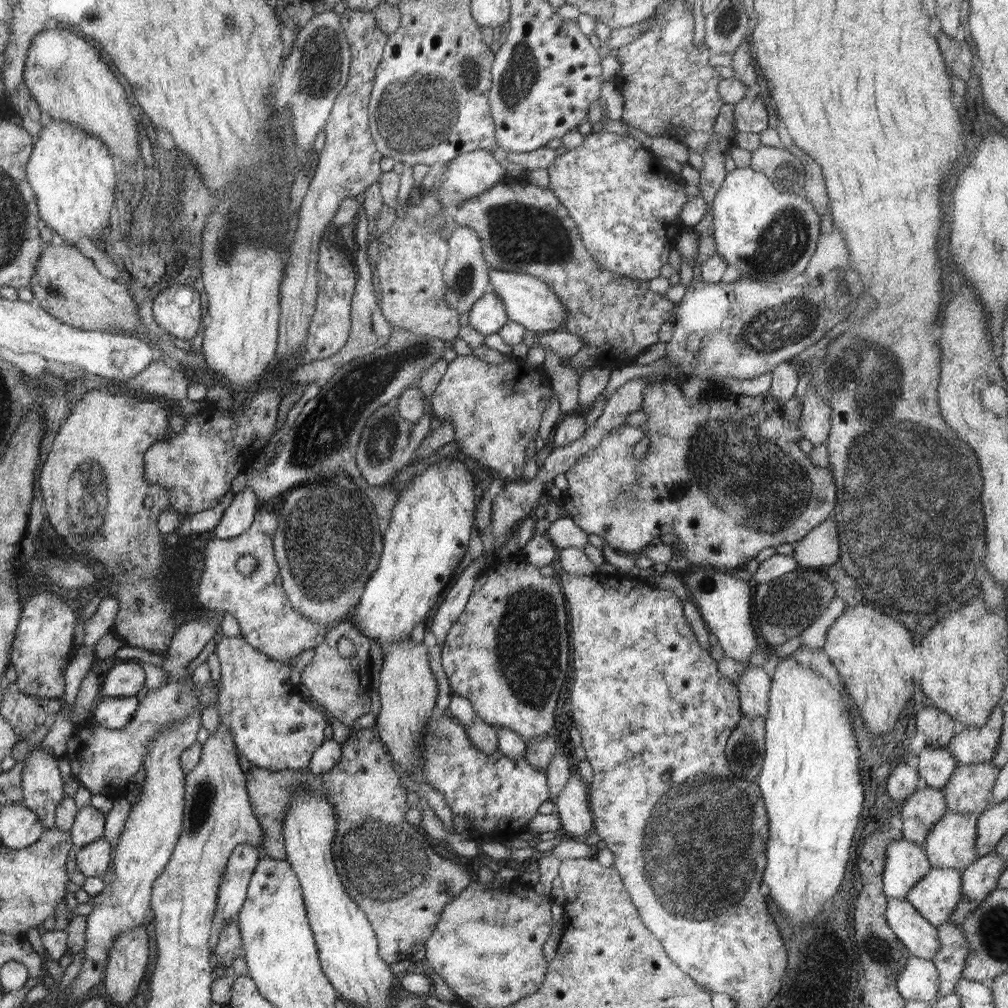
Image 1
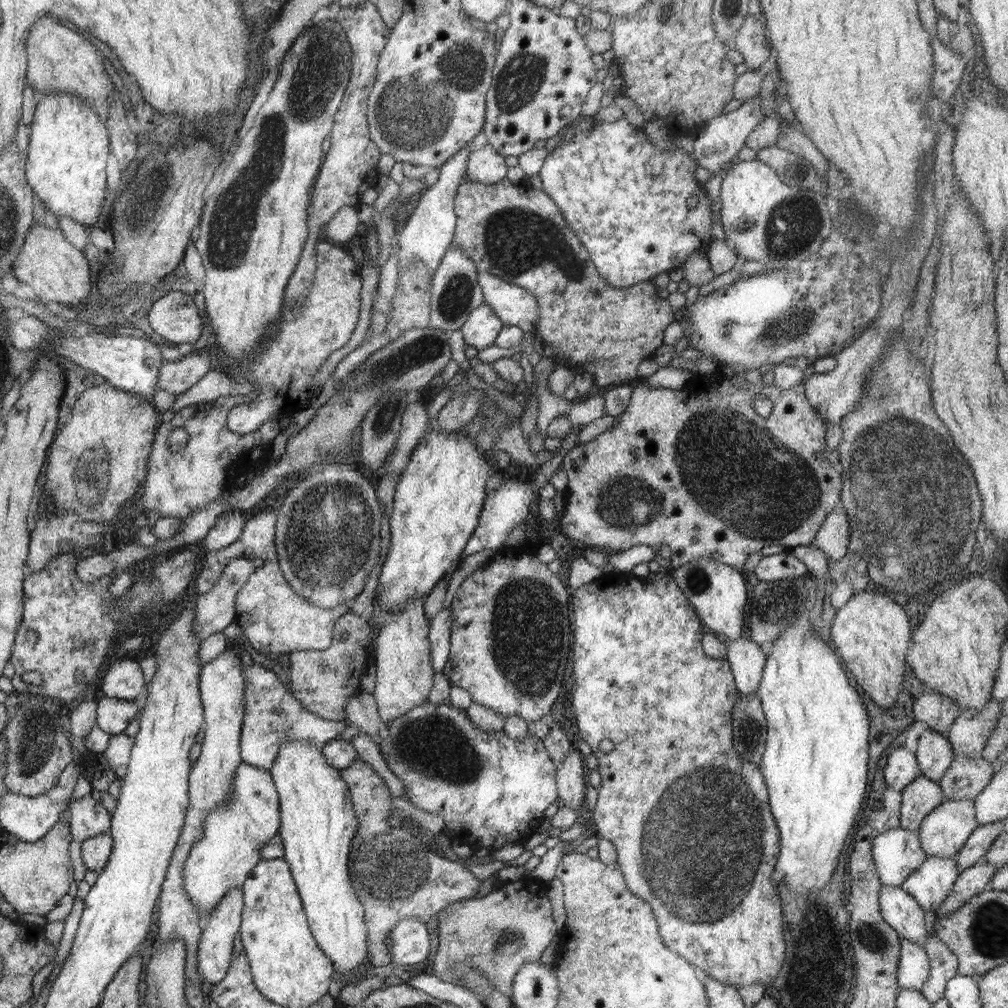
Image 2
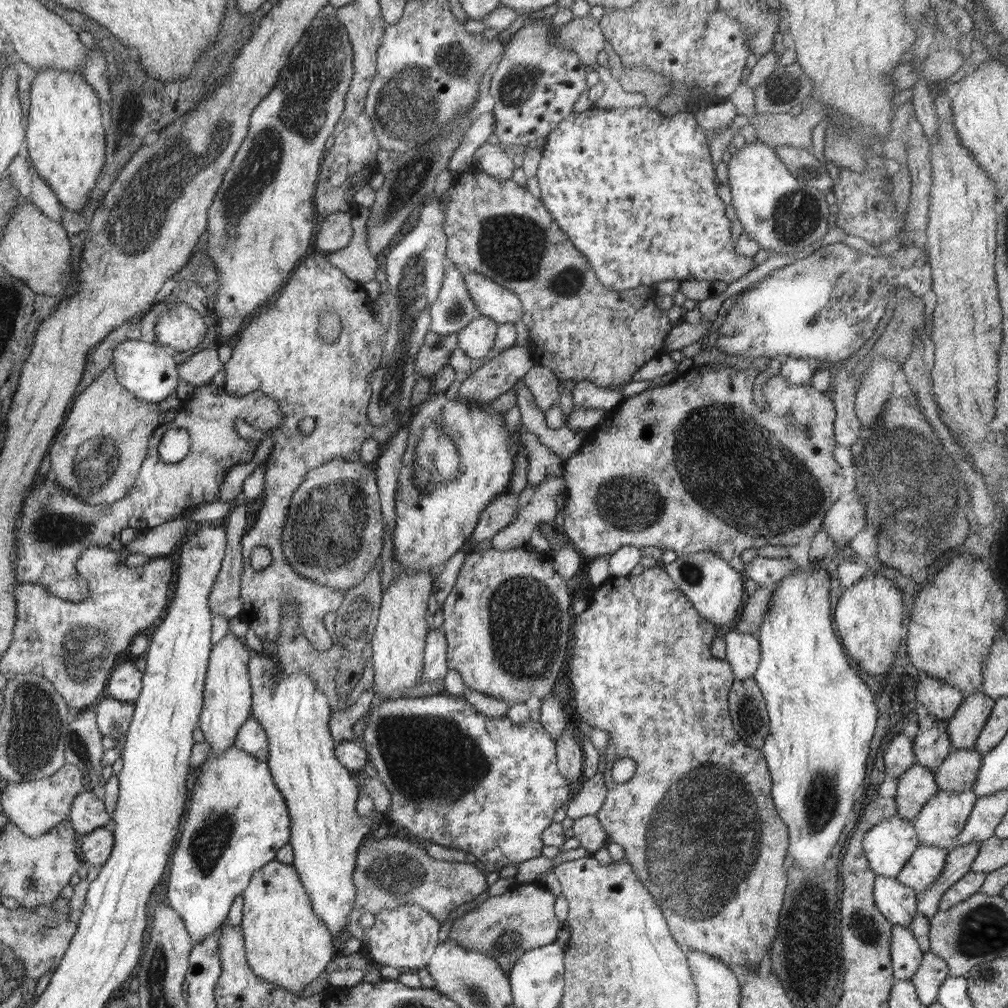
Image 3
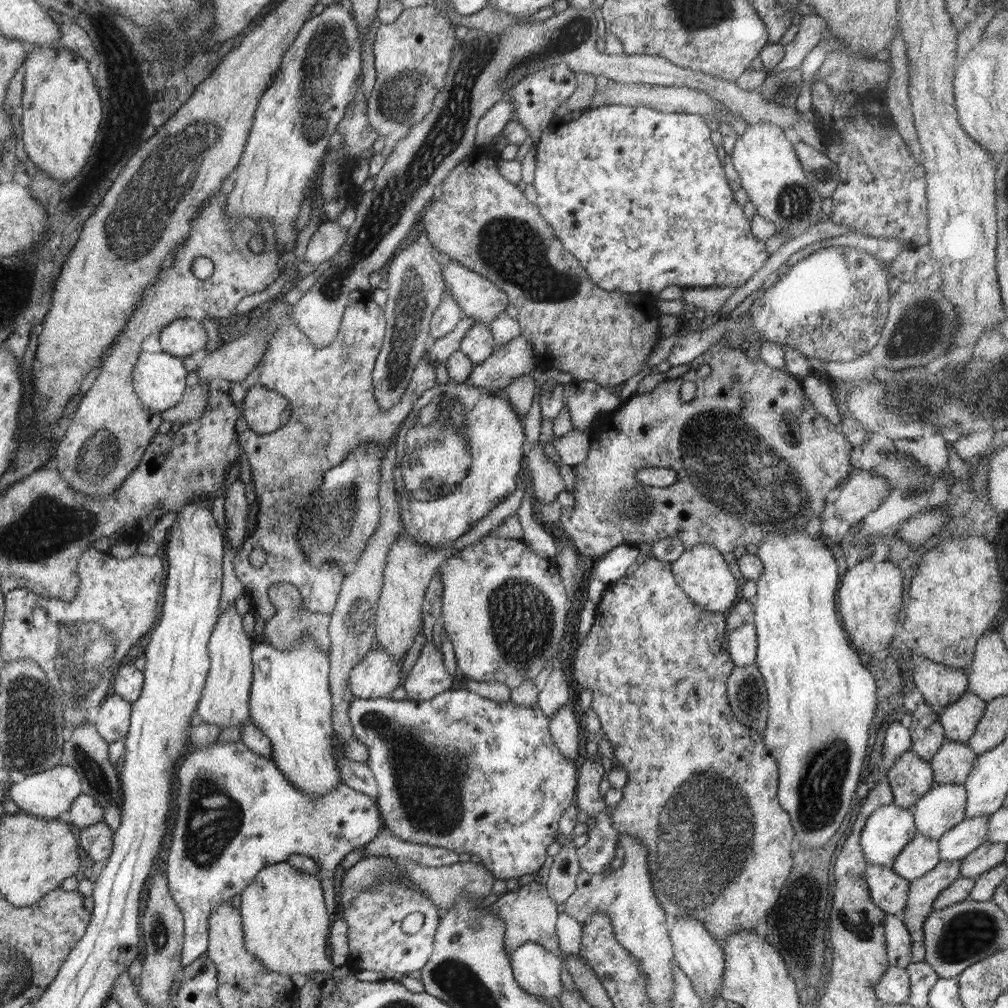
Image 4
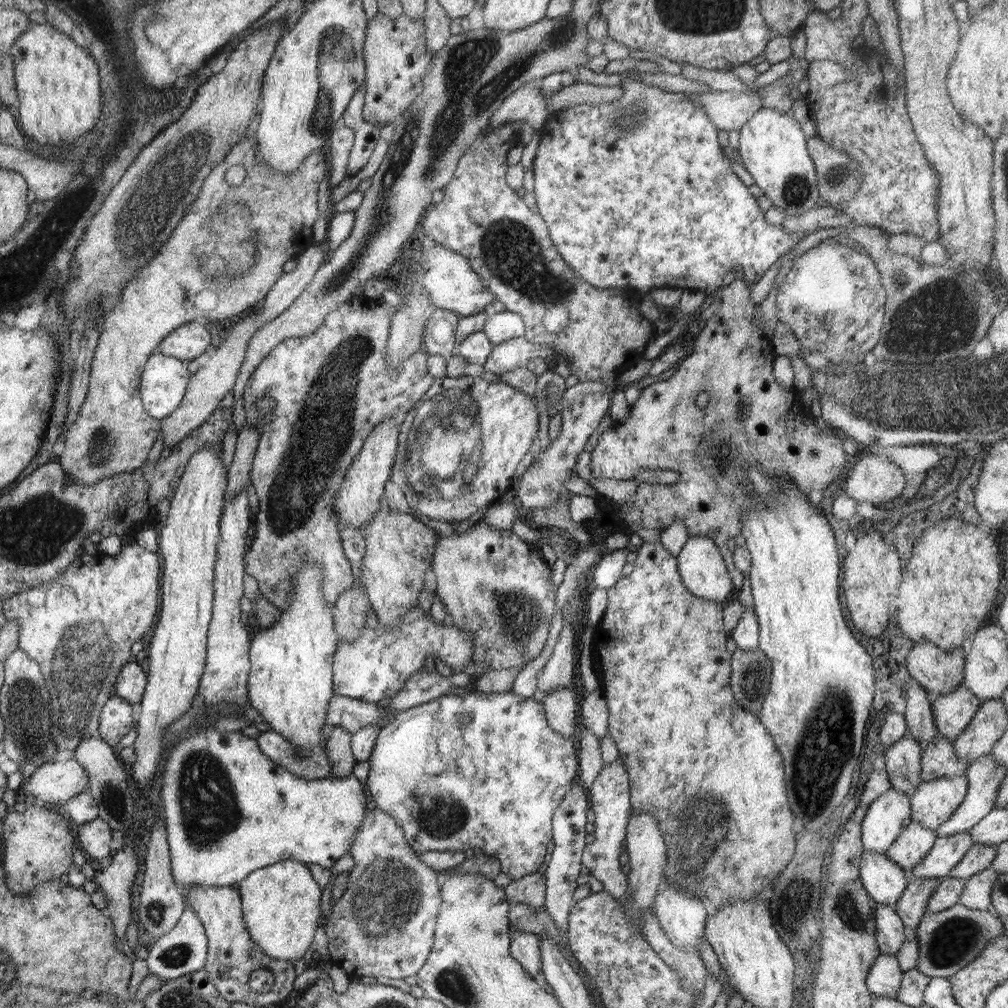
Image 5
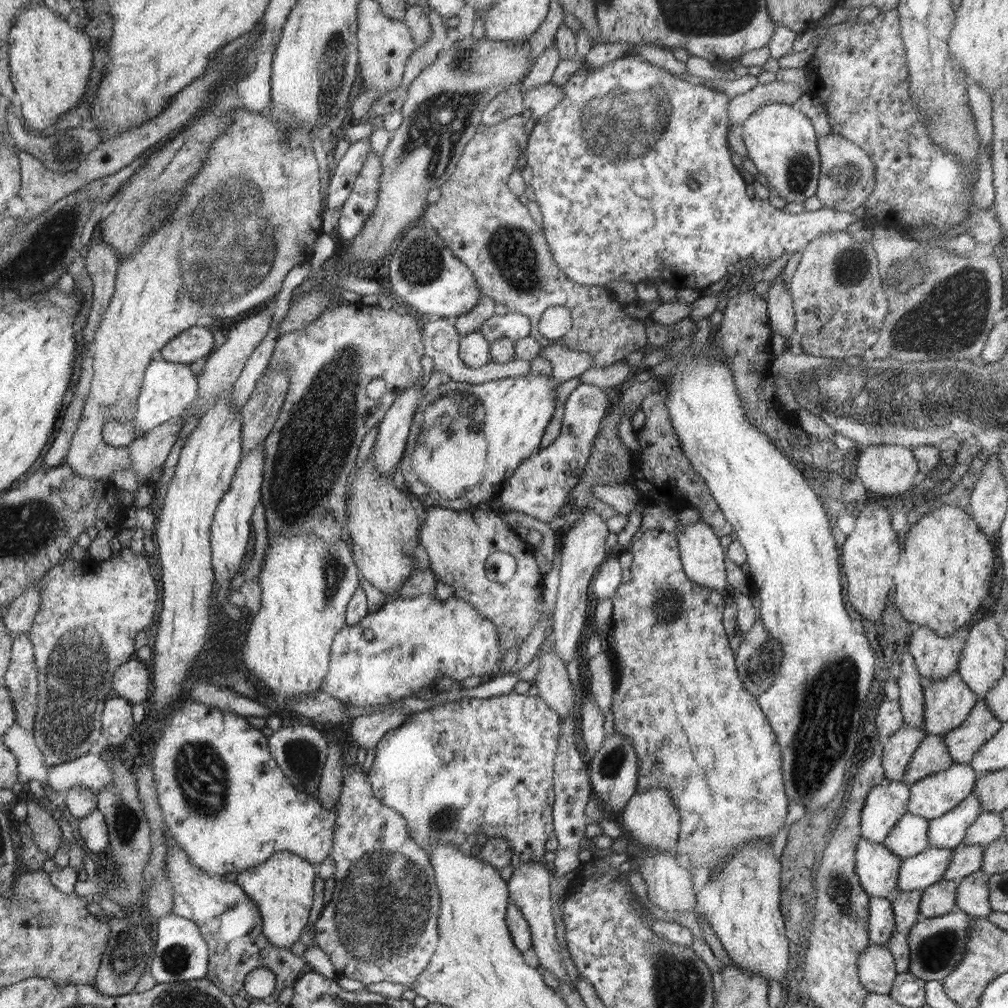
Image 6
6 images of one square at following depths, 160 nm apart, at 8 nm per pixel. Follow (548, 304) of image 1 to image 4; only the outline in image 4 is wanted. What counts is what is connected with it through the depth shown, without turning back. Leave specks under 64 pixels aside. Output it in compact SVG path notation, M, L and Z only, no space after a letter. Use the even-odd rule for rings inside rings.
M442 258L441 262L447 294L453 296L465 317L492 323L506 311L510 301L497 284L456 261Z

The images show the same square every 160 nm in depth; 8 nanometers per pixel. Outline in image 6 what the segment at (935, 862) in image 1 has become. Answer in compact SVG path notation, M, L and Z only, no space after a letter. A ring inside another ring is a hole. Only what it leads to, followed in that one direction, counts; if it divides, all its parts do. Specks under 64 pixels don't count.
M953 763L944 772L923 777L909 788L907 812L928 821L944 816L970 796L977 776L970 765Z

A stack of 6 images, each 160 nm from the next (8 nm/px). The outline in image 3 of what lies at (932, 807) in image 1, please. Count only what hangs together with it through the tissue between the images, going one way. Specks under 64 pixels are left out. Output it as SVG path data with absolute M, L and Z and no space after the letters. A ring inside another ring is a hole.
M917 762L902 773L897 783L897 815L912 822L939 790L934 772Z

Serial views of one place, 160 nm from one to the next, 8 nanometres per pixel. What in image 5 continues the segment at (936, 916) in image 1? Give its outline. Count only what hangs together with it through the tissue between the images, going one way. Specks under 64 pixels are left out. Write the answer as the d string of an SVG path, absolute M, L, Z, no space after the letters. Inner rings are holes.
M911 821L903 828L901 835L886 851L886 857L902 867L907 876L912 876L911 870L922 862L937 840L937 832L924 828L920 823Z

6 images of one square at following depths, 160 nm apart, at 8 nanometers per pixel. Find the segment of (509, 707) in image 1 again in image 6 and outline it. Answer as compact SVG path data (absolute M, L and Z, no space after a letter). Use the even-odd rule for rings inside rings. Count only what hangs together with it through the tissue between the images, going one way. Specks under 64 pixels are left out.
M478 505L468 510L450 510L442 506L428 506L426 521L419 528L419 544L424 546L429 556L429 569L434 572L435 580L454 588L454 597L474 607L484 618L489 618L497 628L501 654L506 654L516 644L522 644L533 633L534 627L540 622L545 604L540 602L544 588L544 576L538 568L534 547L527 541L520 539L507 523L502 521L502 515L491 509L482 511ZM495 550L502 550L514 556L517 562L517 571L506 583L490 581L484 572L486 558Z

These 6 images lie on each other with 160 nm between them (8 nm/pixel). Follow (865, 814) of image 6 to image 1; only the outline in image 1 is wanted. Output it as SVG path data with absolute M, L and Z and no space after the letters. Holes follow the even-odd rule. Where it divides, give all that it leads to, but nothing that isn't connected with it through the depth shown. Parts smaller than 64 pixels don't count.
M904 838L888 844L883 870L883 891L887 898L904 900L910 889L930 872L923 846Z

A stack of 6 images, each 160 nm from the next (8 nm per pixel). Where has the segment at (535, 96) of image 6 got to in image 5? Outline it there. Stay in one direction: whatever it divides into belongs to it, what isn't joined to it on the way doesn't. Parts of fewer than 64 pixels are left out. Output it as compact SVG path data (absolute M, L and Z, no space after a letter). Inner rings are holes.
M574 82L570 86L559 90L548 99L544 98L544 104L549 111L555 114L566 107L576 105L602 105L619 100L624 96L624 90L620 85L602 86Z

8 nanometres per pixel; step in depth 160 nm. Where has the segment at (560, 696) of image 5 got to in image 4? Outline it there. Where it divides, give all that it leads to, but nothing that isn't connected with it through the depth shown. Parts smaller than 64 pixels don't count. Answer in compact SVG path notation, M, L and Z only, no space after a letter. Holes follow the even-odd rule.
M570 703L565 704L549 719L549 731L559 751L572 762L580 762L578 748L580 748L580 725L576 714L570 709Z

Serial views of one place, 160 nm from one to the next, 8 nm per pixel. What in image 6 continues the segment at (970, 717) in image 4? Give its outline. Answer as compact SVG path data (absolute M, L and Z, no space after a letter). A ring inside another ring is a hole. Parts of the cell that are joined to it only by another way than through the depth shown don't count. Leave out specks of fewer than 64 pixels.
M958 674L940 680L923 677L925 728L927 734L943 736L962 724L980 698Z

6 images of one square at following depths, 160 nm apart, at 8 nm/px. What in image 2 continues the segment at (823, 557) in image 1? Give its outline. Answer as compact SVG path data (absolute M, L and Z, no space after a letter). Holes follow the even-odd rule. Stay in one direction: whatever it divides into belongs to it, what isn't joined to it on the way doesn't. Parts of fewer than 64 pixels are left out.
M841 505L836 506L824 519L820 530L809 546L818 548L832 561L846 558L850 525L851 522L846 511Z

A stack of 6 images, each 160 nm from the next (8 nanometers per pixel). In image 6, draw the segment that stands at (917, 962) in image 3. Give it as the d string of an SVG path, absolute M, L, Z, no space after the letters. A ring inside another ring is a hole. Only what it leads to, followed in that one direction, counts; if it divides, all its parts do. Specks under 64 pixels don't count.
M870 897L868 929L871 943L887 946L887 942L895 932L895 918L891 899Z

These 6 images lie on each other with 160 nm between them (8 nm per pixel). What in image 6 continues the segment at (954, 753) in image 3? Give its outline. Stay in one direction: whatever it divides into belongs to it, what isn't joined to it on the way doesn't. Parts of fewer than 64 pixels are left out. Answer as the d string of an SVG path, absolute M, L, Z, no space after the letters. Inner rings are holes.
M927 734L918 745L916 752L908 763L905 782L915 783L923 777L944 772L953 765L951 754L947 750L944 738L941 735Z

